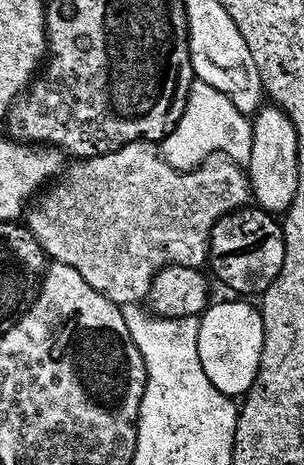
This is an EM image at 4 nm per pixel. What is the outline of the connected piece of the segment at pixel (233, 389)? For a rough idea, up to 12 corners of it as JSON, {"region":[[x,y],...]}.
{"region":[[246,299],[211,302],[198,359],[218,391],[242,397],[265,338]]}

